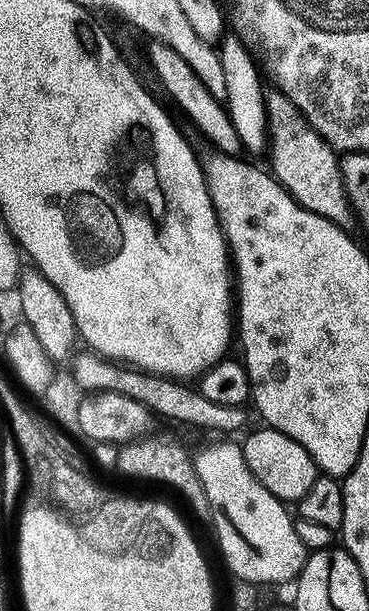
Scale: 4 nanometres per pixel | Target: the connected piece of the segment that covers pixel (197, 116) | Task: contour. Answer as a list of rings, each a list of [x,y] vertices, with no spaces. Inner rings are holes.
[[[155,38],[149,39],[147,42],[149,43],[148,60],[152,63],[152,68],[156,71],[161,86],[168,91],[177,106],[188,115],[192,122],[191,127],[199,132],[201,137],[217,152],[227,156],[240,156],[246,144],[234,130],[234,124],[221,97],[210,94],[210,90],[206,90],[202,78],[198,78],[198,74],[194,74],[190,62],[186,62],[186,58],[182,58],[182,54],[178,54],[178,50],[174,50],[169,44],[164,44]]]

